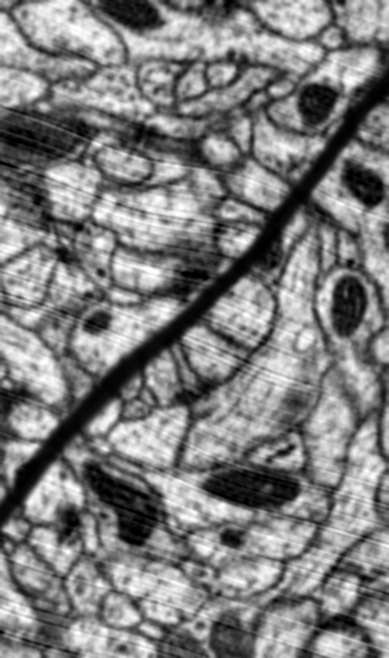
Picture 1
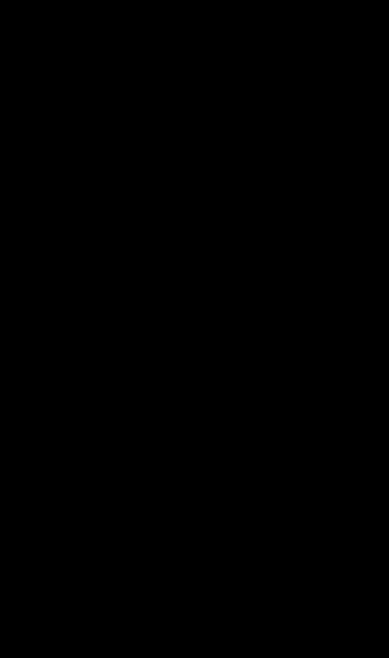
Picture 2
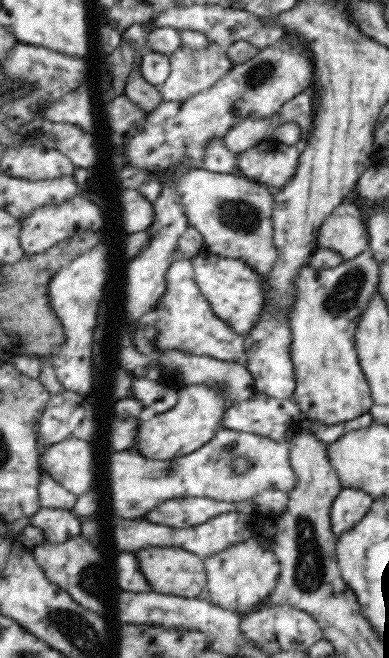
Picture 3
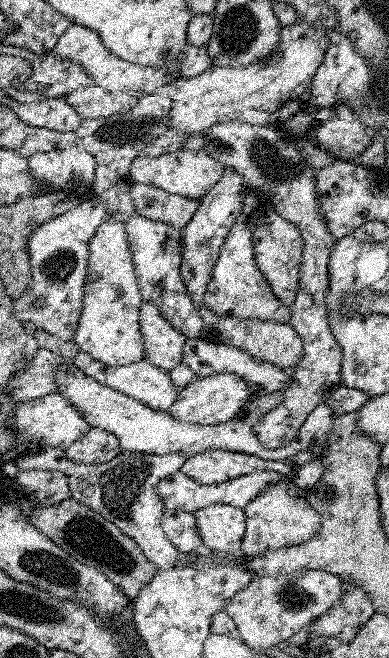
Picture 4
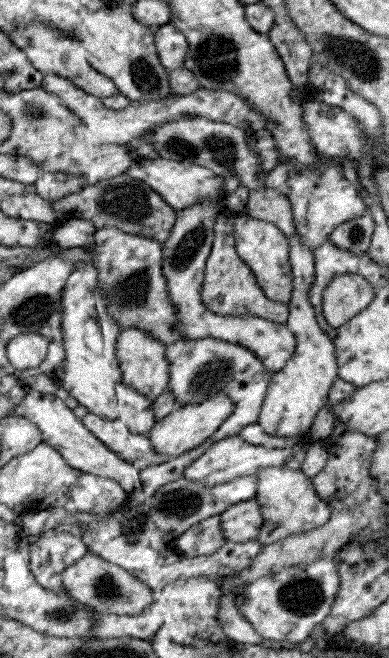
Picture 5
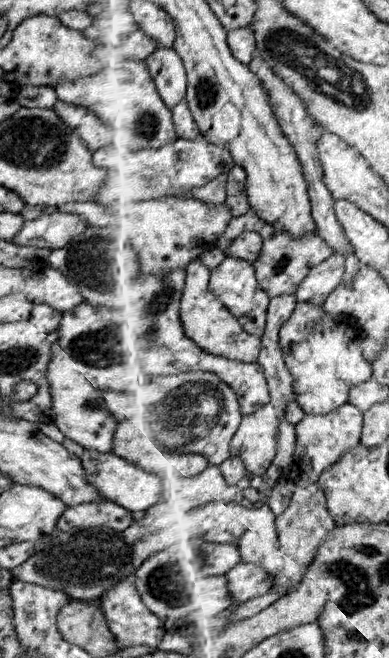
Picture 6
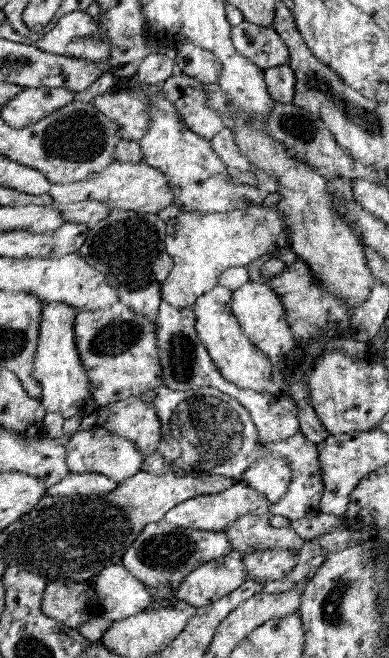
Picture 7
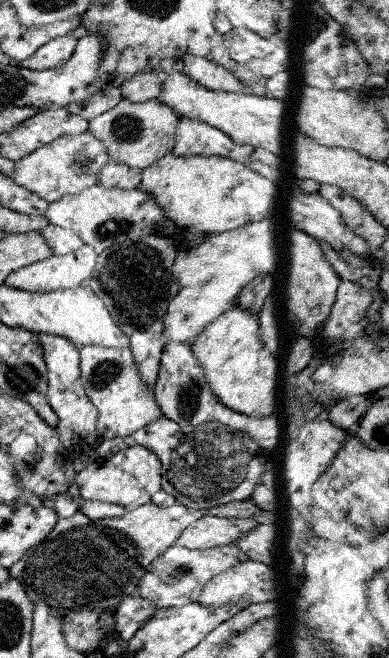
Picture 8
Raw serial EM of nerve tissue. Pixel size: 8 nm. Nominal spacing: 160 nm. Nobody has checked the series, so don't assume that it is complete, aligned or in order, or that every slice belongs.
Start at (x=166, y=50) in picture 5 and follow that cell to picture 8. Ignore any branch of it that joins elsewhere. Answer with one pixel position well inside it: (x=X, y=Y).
(x=197, y=139)

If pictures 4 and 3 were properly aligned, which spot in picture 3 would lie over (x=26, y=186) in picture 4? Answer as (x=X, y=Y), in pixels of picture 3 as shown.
(x=20, y=235)

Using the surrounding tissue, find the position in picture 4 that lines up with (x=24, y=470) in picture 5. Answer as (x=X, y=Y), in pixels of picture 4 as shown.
(x=15, y=420)

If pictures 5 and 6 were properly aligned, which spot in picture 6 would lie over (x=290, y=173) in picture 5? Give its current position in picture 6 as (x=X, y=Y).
(x=268, y=208)

